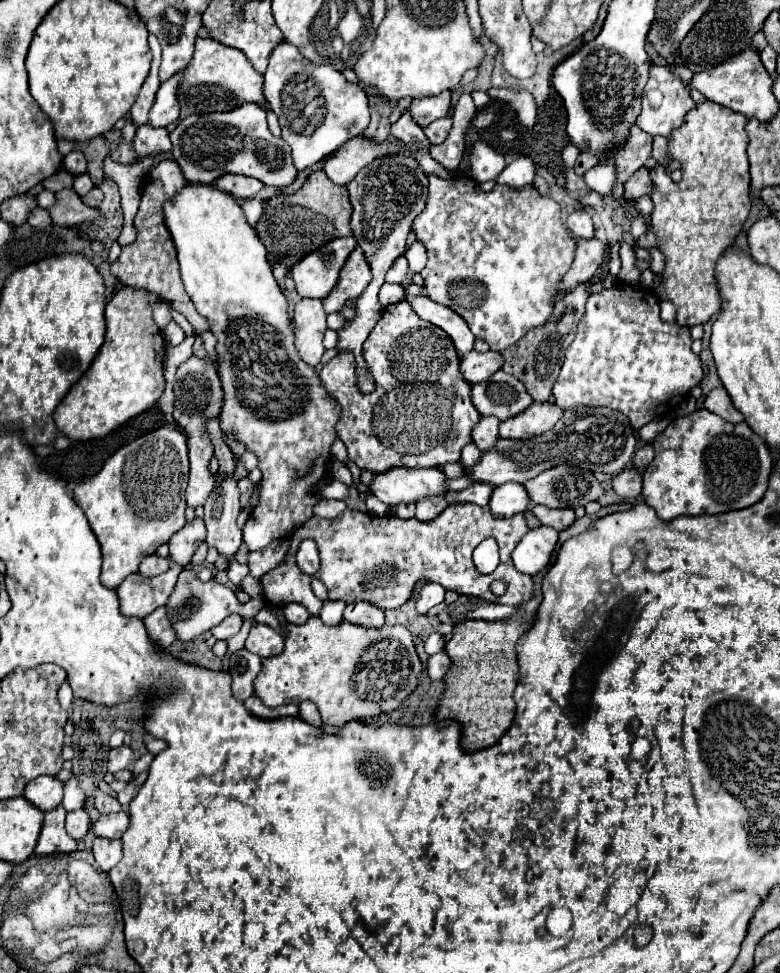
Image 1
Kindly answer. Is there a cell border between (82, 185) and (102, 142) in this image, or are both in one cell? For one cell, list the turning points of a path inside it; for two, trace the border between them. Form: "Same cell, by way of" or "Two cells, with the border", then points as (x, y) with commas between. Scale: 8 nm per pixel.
Two cells, with the border (87, 173), (89, 173), (89, 176), (91, 177), (91, 180), (94, 182), (95, 186)

